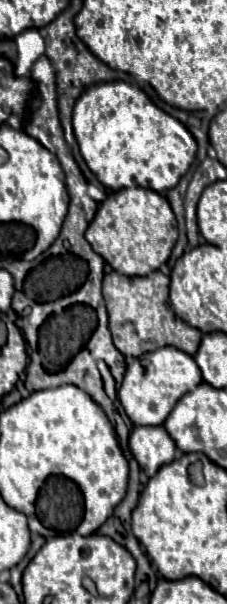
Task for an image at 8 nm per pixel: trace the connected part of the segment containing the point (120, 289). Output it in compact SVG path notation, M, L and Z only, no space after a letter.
M116 271L104 275L102 295L110 317L110 333L114 345L122 355L138 357L142 353L166 345L182 349L188 355L196 353L202 339L202 331L190 327L188 323L184 323L180 317L172 313L170 299L168 299L168 285L170 285L170 277L164 275L162 271L154 271L146 277L126 277Z

